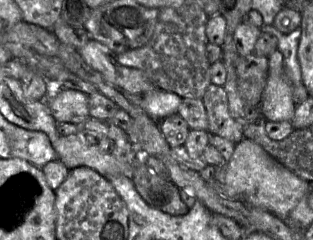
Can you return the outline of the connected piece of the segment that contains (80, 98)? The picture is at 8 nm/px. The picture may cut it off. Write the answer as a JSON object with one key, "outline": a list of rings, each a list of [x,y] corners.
{"outline":[[[62,89],[46,103],[58,124],[81,126],[90,117],[88,95],[80,91]]]}

